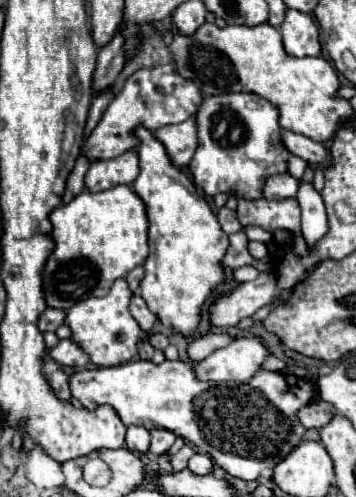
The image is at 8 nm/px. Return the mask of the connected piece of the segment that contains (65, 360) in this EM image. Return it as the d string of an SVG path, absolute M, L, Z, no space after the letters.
M70 339L58 341L56 347L48 349L48 355L62 367L78 367L84 369L88 363L88 355Z

